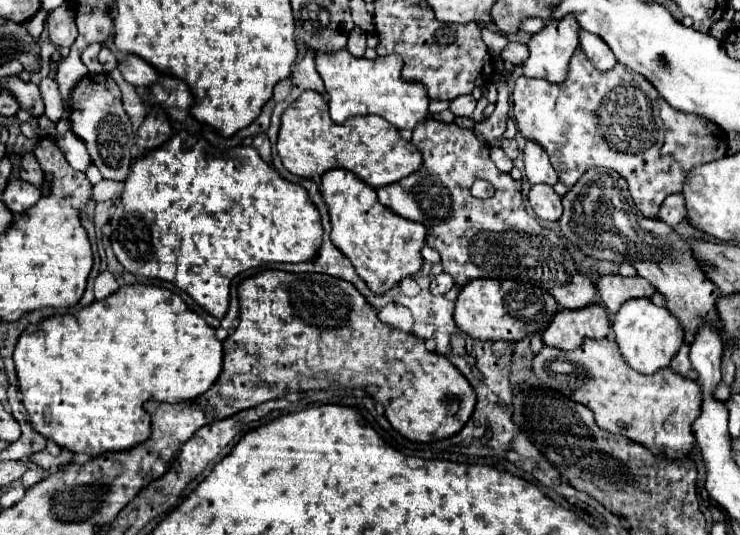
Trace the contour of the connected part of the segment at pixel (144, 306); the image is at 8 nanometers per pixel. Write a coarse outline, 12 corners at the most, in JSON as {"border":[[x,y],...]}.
{"border":[[122,286],[14,350],[38,434],[100,456],[194,400],[222,342],[180,296]]}

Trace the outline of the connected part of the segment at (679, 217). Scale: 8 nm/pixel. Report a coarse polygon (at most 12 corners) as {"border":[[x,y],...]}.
{"border":[[682,194],[664,200],[658,218],[676,226],[686,218]]}

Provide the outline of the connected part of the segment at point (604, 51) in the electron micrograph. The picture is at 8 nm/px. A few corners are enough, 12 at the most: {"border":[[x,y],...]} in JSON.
{"border":[[580,32],[580,48],[598,70],[612,70],[616,56],[600,36]]}

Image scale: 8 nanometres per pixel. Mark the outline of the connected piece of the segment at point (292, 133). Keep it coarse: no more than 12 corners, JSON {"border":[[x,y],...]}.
{"border":[[318,92],[282,114],[278,156],[300,178],[342,168],[372,188],[420,150],[380,116],[334,124]]}

